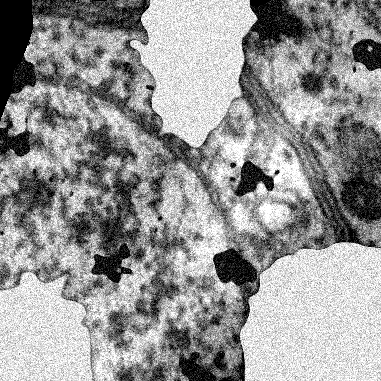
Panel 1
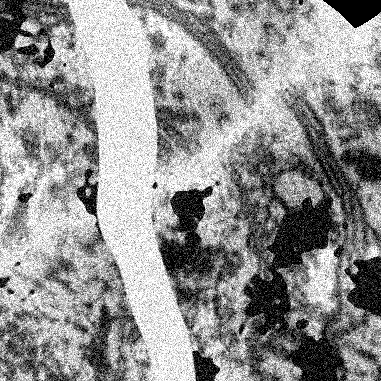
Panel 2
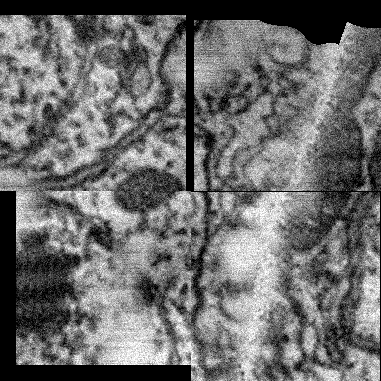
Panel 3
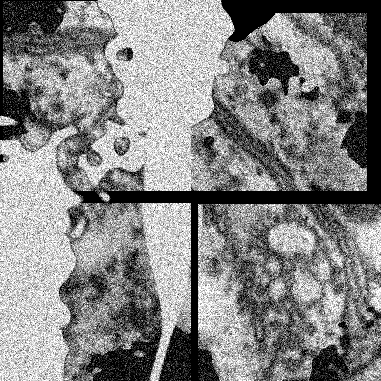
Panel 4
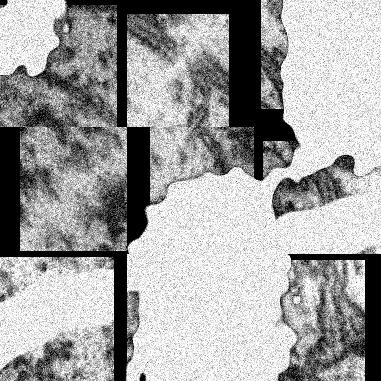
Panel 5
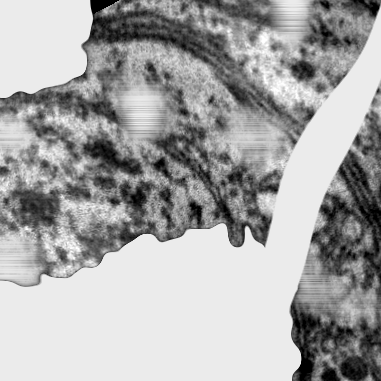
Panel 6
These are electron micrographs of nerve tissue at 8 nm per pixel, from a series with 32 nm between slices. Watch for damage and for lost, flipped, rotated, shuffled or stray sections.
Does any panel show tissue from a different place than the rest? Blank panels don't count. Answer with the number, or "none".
3

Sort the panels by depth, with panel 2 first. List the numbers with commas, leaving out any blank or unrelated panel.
2, 4, 5, 1, 6

